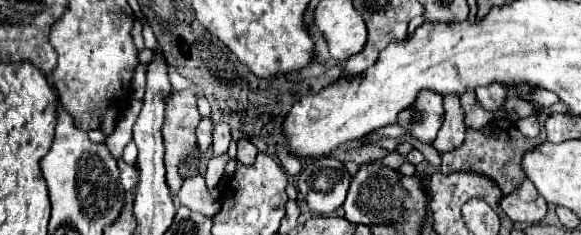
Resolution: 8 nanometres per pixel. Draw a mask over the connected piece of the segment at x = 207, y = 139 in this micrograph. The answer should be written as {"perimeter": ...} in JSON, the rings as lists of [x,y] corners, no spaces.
{"perimeter":[[[201,118],[199,126],[197,126],[197,144],[199,144],[201,154],[205,154],[209,150],[209,146],[211,146],[211,132],[213,132],[211,120],[209,118]]]}

